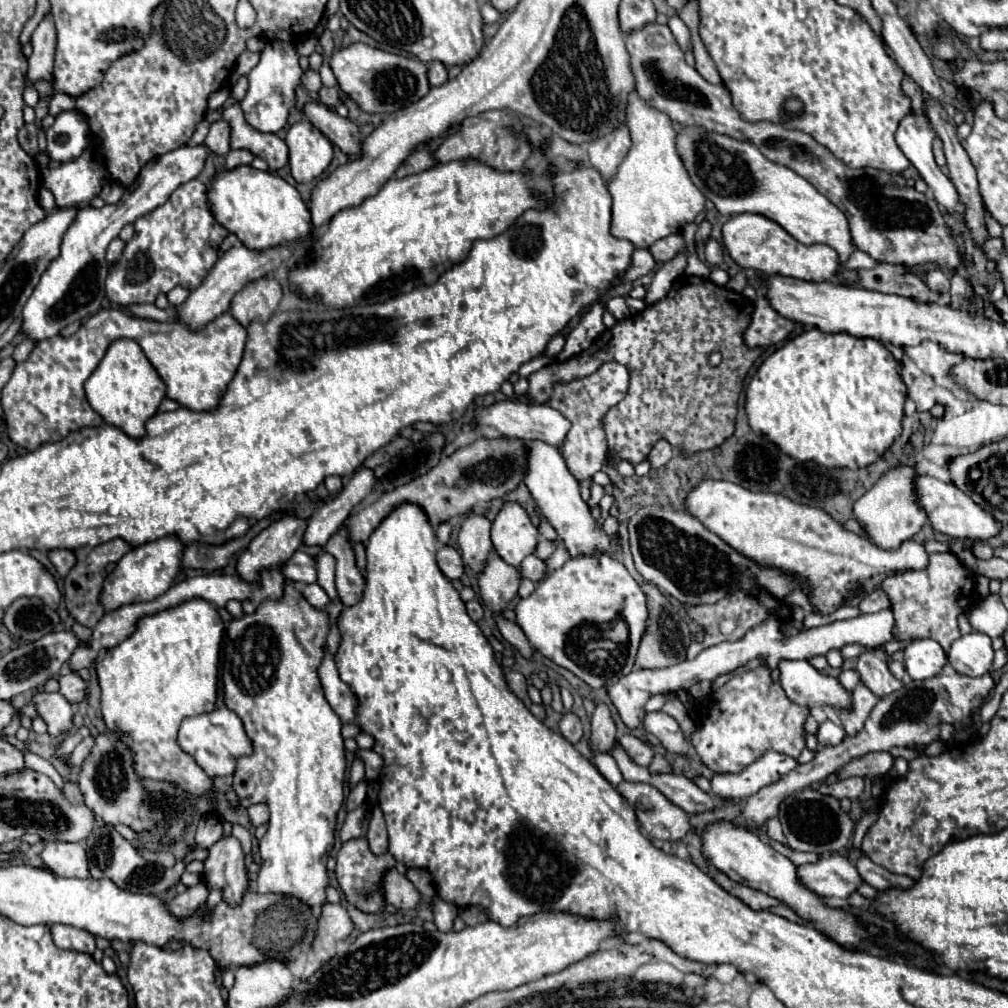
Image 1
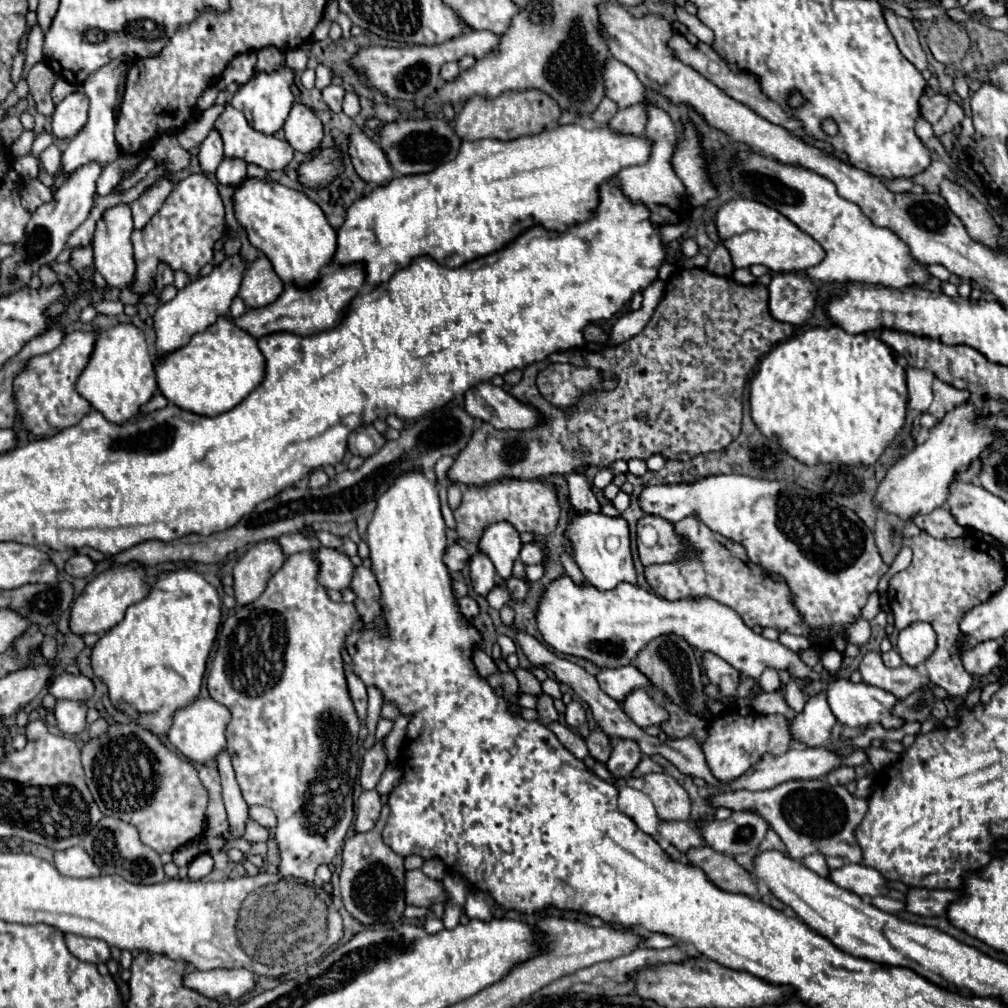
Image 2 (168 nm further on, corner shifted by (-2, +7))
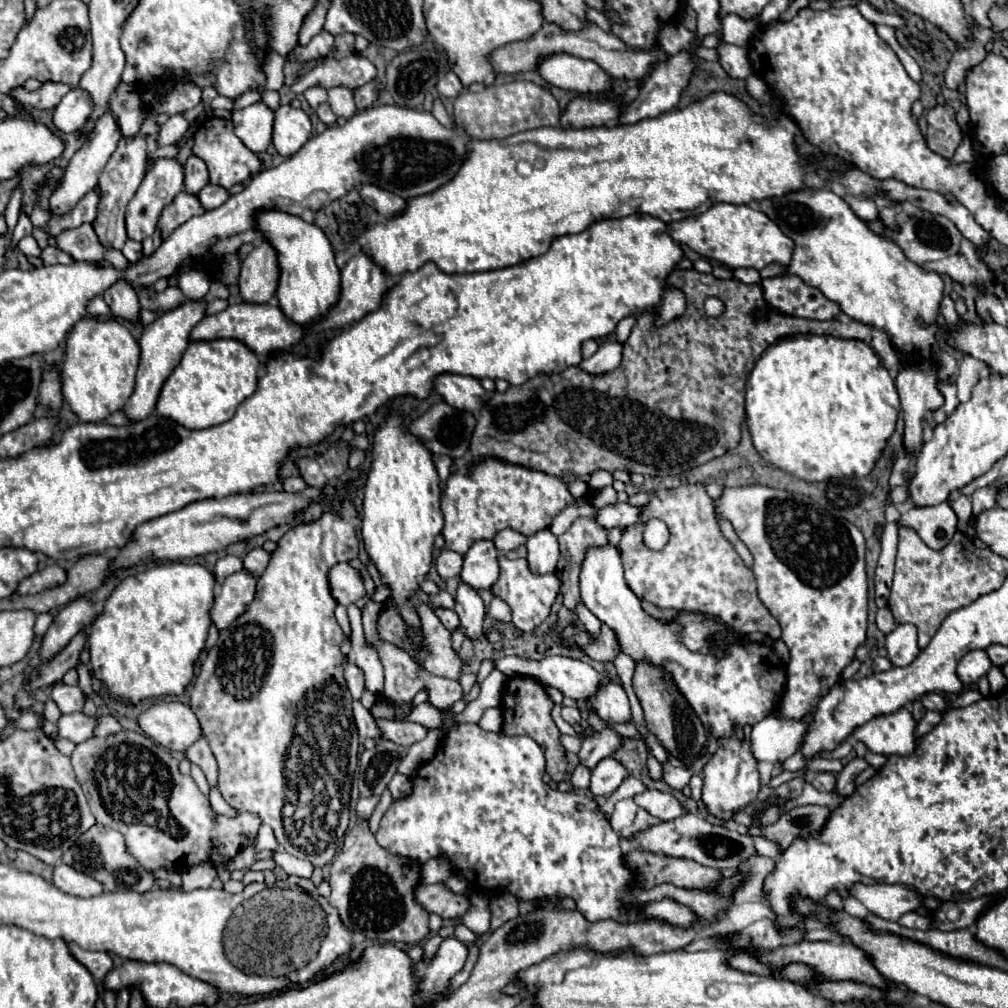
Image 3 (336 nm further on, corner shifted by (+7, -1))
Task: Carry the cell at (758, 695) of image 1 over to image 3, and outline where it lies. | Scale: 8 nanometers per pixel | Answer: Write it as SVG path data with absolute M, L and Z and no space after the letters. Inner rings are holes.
M729 738L729 740L719 740L719 750L715 756L705 764L703 768L703 794L701 800L707 808L709 814L721 820L729 820L735 812L751 804L761 788L759 782L759 772L757 772L757 760L751 754L749 740L739 740L739 738Z

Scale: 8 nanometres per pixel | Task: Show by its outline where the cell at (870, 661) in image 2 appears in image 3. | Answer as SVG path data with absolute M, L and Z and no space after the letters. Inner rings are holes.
M927 694L927 696L923 696L921 698L921 702L923 702L923 706L925 708L929 708L929 710L935 710L935 712L945 712L949 706L947 706L947 702L945 702L945 698L941 696L941 694Z

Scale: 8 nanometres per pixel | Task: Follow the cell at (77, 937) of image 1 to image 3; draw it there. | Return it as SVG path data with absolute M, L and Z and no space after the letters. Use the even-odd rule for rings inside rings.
M69 944L69 950L97 980L103 980L105 974L113 968L113 960L111 960L111 956L107 952L85 950L85 948L79 948L77 944Z

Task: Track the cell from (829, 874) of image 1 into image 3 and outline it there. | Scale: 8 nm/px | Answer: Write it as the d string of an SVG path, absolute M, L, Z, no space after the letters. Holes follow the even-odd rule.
M855 884L851 896L857 898L869 912L885 920L897 920L905 912L915 912L923 898L903 884Z

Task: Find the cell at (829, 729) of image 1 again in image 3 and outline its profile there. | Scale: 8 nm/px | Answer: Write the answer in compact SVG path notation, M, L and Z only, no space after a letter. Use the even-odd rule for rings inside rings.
M813 712L803 720L787 720L775 714L757 722L751 732L751 752L755 760L765 762L783 762L795 754L807 734Z

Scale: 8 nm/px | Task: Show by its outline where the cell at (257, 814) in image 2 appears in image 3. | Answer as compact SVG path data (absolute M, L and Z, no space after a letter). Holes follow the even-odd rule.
M263 824L261 828L259 828L259 834L257 834L257 852L261 852L261 850L277 850L279 848L279 844L277 844L277 840L275 840L275 836L273 836L273 830L267 826L267 824Z

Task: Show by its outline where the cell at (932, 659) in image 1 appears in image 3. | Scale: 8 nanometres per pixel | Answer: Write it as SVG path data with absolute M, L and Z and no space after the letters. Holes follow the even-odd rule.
M899 624L889 636L887 636L887 652L893 666L907 666L911 664L917 654L917 628L913 624Z

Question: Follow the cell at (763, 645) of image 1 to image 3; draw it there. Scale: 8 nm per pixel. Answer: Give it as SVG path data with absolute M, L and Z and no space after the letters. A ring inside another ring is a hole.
M505 656L497 662L497 668L507 674L507 676L515 676L515 674L523 674L523 676L531 676L535 680L539 680L543 686L551 686L557 688L563 696L573 698L577 702L585 702L589 700L597 688L601 684L605 684L605 676L601 676L597 670L593 670L589 664L581 662L581 660L573 660L573 658L565 658L565 656L545 656L541 660L525 660L519 656Z

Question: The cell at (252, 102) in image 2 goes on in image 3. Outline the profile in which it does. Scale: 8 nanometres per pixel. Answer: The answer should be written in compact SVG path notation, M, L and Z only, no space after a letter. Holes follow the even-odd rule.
M255 102L245 110L233 112L235 136L255 154L265 152L271 144L271 130L273 130L273 112L263 104Z

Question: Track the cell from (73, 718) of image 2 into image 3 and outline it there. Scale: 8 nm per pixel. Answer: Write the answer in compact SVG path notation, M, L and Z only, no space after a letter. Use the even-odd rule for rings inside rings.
M75 712L75 714L63 714L61 720L57 722L59 726L59 736L67 738L75 744L89 740L93 736L93 730L99 724L99 714L83 714L83 712Z

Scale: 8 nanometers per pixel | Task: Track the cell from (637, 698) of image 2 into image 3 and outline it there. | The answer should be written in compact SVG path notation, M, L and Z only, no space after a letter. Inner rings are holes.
M617 682L603 684L603 688L599 688L585 706L605 722L627 722L631 718L627 694Z

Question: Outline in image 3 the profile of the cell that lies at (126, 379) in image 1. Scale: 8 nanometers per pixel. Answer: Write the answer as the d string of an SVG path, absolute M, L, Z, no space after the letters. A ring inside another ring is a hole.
M79 320L65 346L65 360L61 364L61 390L63 400L83 422L101 422L111 412L125 406L135 386L135 372L139 364L139 344L131 332L117 320Z

